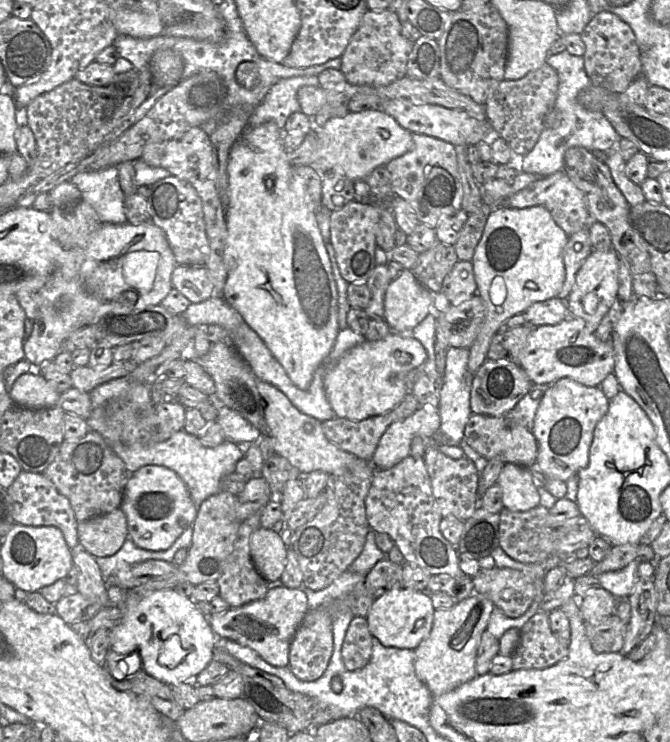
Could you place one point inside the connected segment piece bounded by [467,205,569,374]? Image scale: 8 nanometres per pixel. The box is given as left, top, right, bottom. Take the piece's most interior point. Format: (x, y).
(519, 260)

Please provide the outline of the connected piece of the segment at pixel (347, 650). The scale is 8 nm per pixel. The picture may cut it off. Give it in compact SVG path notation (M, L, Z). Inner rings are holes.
M354 617L346 631L342 645L342 660L349 671L366 666L372 654L372 638L365 617Z

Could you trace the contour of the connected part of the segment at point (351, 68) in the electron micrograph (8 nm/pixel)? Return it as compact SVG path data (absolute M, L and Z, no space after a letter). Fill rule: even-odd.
M367 10L341 57L346 81L354 85L385 86L407 75L407 62L412 51L411 40L401 35L401 23L395 12Z

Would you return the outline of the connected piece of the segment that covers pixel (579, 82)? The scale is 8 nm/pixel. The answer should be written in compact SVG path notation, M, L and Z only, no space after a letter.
M566 50L554 55L549 55L546 63L550 65L558 75L559 84L557 96L553 108L545 117L545 127L533 149L526 155L518 158L519 171L548 176L563 170L565 151L573 146L580 146L592 150L610 151L617 147L621 136L614 129L602 112L590 111L584 108L578 101L579 93L591 85L583 56L575 56Z

